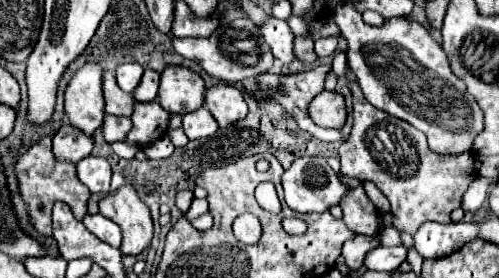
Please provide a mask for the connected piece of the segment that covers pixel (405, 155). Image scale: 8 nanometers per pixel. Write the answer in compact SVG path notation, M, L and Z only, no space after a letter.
M353 86L353 130L339 148L339 160L343 176L371 180L387 196L395 216L393 226L407 234L415 234L423 222L447 224L449 214L461 206L463 194L477 178L473 152L435 154L421 130L373 108L357 86Z

